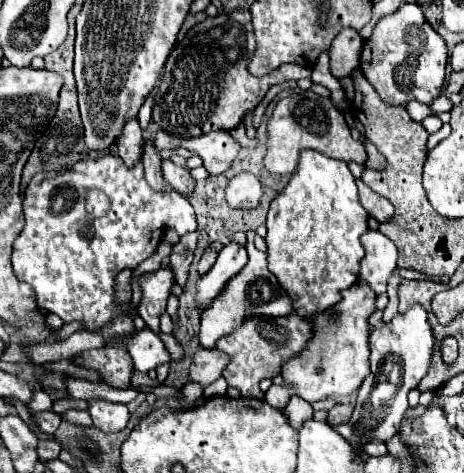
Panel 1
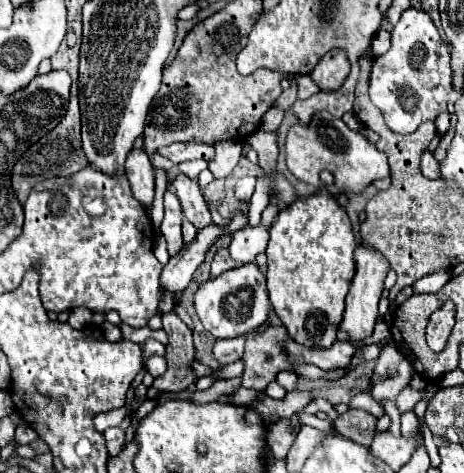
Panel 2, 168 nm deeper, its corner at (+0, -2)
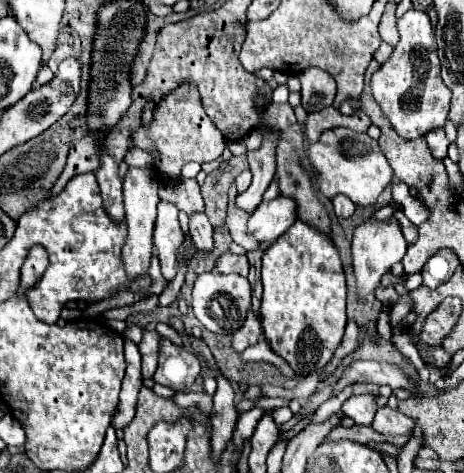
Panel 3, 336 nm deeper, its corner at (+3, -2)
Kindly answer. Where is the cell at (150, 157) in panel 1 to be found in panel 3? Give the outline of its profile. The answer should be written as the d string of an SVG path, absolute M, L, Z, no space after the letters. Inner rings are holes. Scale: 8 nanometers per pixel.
M158 203L158 217L154 225L154 253L160 259L160 269L166 281L172 281L178 271L178 249L184 241L184 233L178 223L178 209L172 203Z

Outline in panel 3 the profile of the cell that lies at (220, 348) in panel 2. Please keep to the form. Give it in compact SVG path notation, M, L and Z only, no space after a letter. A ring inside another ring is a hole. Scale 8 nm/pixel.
M250 309L244 325L242 325L236 333L232 333L232 347L234 347L238 353L242 353L246 347L256 345L256 341L260 339L260 335L262 335L260 321L258 321L256 313Z

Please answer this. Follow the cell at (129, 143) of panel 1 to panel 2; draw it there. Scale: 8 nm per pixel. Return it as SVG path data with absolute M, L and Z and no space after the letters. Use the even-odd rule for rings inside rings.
M133 147L129 151L127 161L125 161L125 173L131 185L133 197L139 199L149 209L155 195L155 181L153 181L155 171L147 153L141 147Z

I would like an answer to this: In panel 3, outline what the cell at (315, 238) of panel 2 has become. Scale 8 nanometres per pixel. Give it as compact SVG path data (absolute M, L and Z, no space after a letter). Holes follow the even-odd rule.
M296 221L266 249L262 257L262 285L264 295L260 305L260 323L270 349L280 355L298 377L324 369L340 345L346 325L346 279L336 245L324 233Z

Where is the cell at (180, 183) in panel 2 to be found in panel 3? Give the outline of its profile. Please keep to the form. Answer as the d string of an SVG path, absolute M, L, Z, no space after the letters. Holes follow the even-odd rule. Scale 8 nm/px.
M204 213L190 215L190 235L194 239L194 245L200 253L212 253L214 239L212 239L212 225Z

